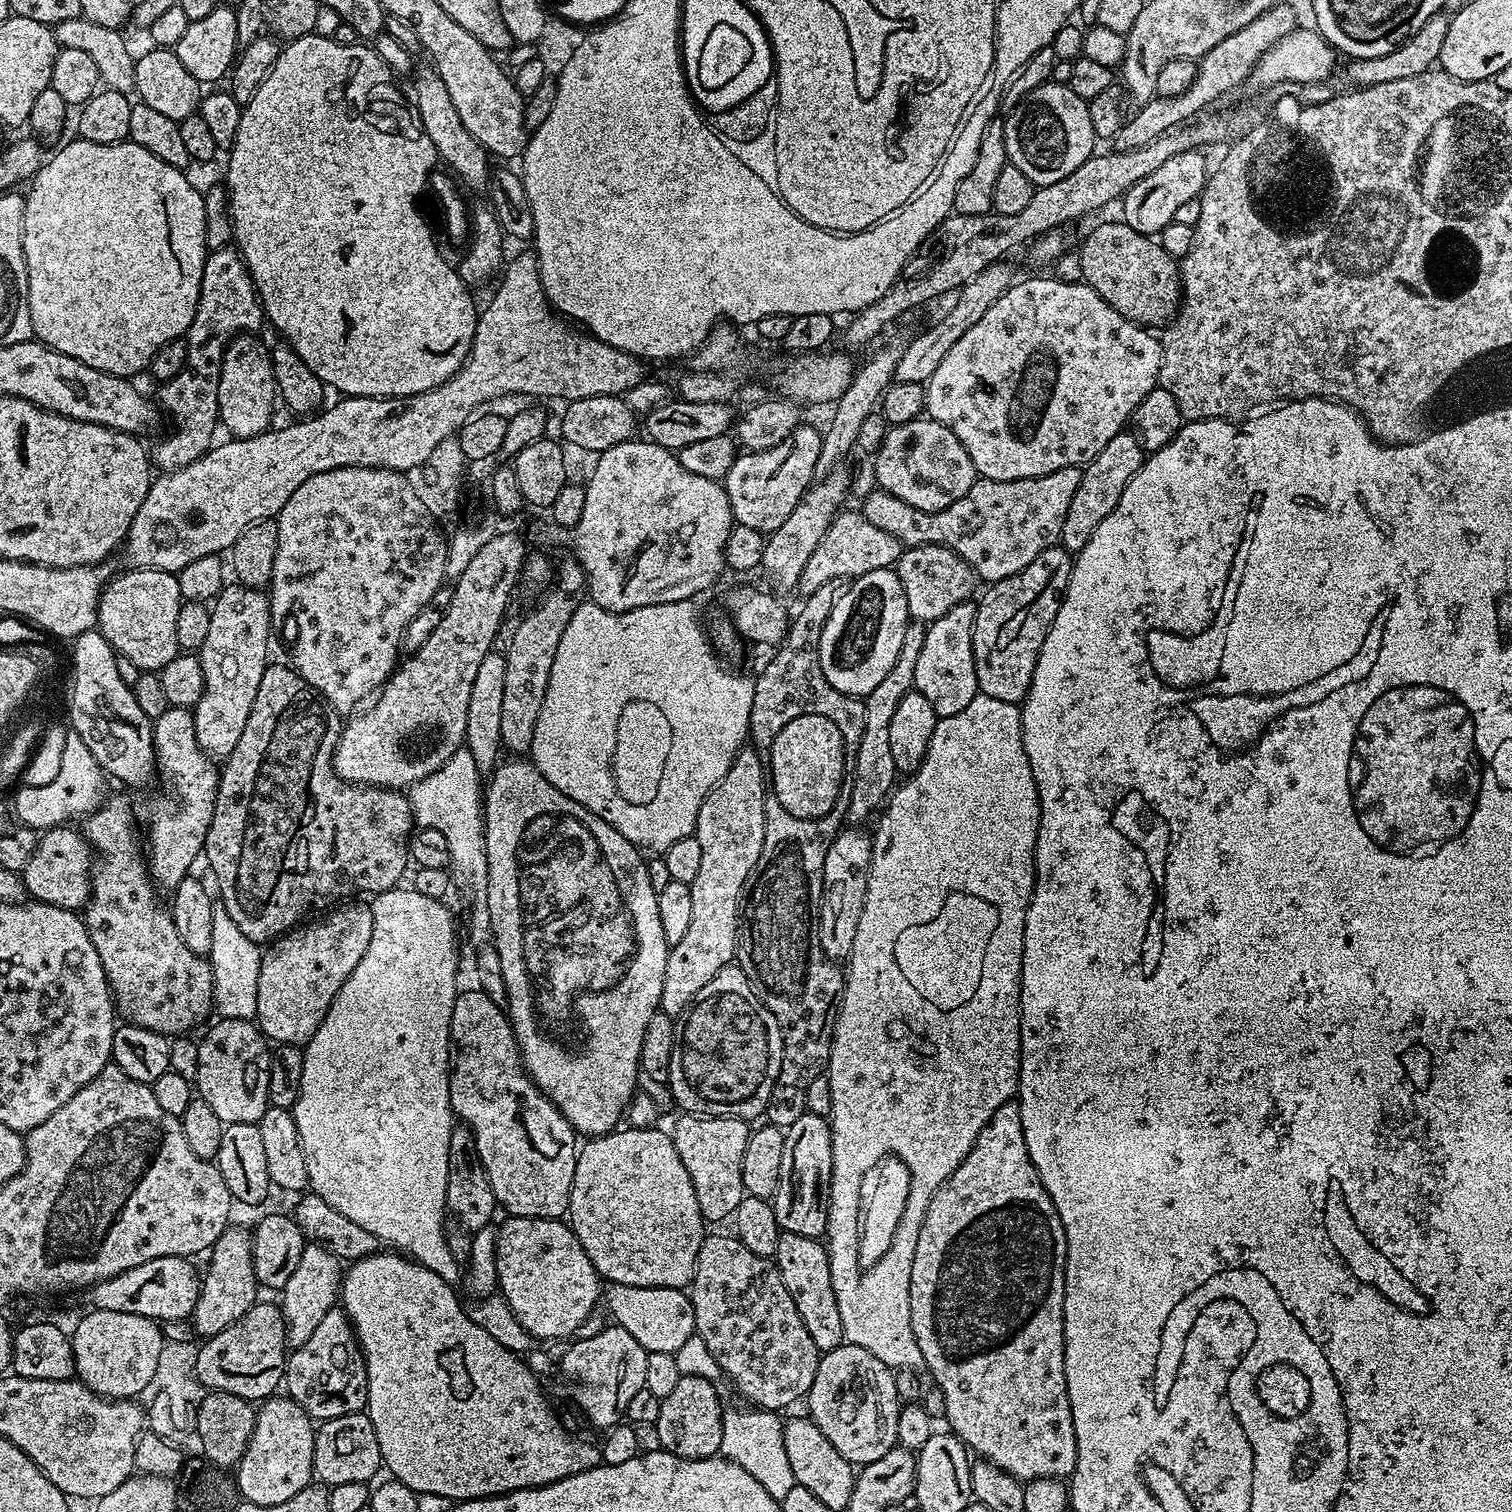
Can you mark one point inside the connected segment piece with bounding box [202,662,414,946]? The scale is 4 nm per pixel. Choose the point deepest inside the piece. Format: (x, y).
(288, 835)

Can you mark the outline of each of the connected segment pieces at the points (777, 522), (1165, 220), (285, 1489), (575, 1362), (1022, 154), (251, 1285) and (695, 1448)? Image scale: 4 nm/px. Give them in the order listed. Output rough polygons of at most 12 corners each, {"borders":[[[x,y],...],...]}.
{"borders":[[[822,432],[737,455],[722,481],[733,521],[762,533],[814,482]],[[1174,154],[1122,197],[1123,223],[1155,237],[1199,197],[1210,164]],[[263,1401],[234,1472],[249,1504],[278,1506],[313,1483],[312,1417]],[[619,1326],[573,1339],[564,1392],[596,1428],[625,1419],[648,1352]],[[1038,86],[1003,117],[1009,164],[1034,185],[1074,174],[1098,141],[1088,101]],[[228,1227],[206,1259],[192,1331],[207,1338],[258,1300],[247,1227]],[[681,1376],[660,1401],[663,1451],[719,1453],[726,1408],[713,1381]]]}

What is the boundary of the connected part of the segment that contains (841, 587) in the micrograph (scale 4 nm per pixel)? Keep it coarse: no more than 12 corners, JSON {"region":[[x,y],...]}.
{"region":[[849,578],[803,597],[754,680],[751,747],[820,714],[855,761],[864,700],[822,674],[820,635]]}

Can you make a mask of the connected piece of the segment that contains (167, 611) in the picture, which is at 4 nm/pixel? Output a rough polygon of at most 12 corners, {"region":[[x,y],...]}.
{"region":[[133,567],[100,594],[117,656],[159,673],[178,654],[176,576]]}

